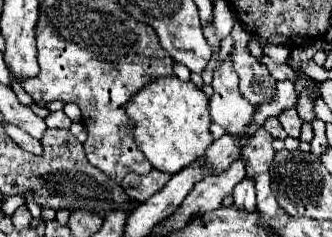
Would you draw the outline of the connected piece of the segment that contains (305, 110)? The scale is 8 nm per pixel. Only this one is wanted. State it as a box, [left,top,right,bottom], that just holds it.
[297,90,315,122]

